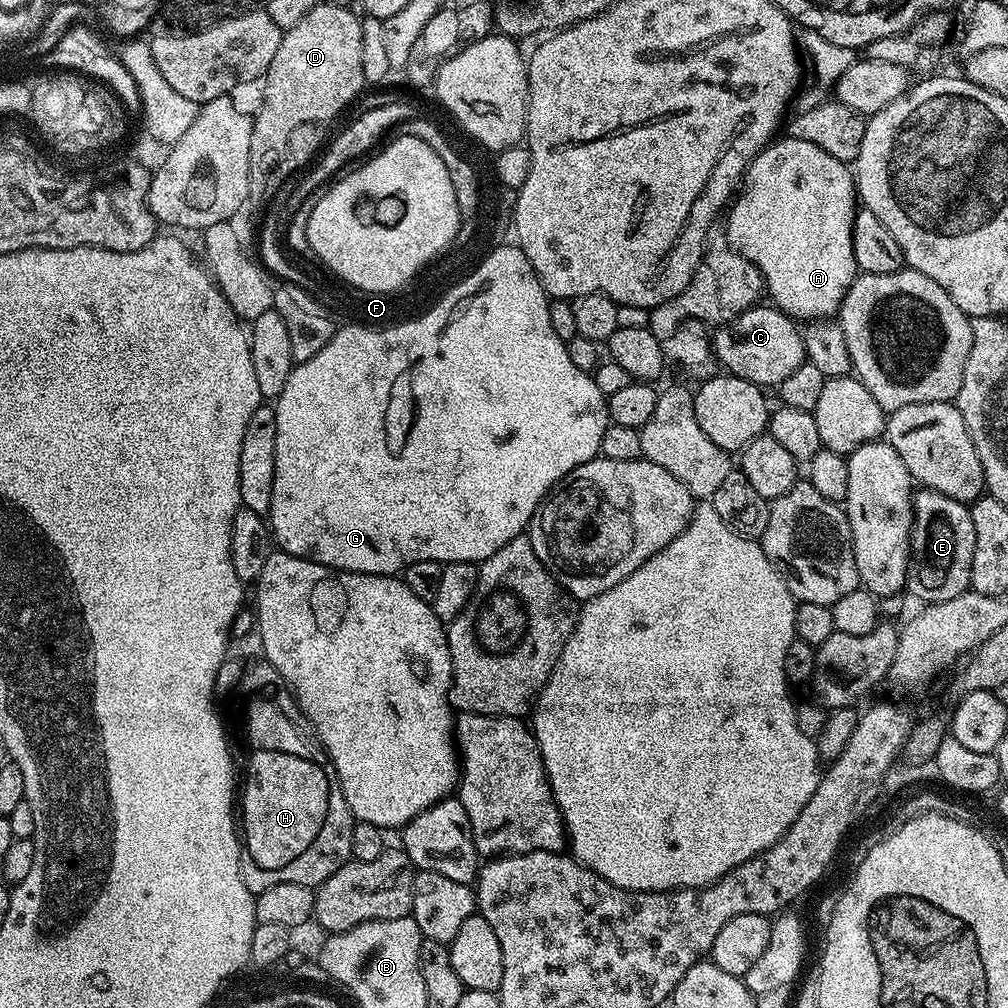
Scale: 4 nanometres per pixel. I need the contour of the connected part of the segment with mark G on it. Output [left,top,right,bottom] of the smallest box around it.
[266,246,610,576]

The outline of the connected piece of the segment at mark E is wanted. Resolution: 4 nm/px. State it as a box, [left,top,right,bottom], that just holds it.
[907,487,974,605]

